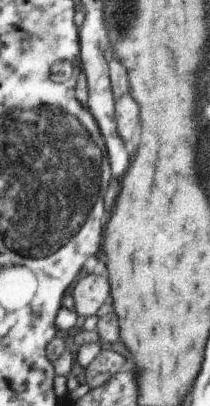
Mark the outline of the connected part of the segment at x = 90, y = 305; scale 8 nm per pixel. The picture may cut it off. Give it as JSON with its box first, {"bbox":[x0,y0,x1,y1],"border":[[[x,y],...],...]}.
{"bbox":[71,273,109,319],"border":[[[91,273],[75,283],[71,297],[75,303],[75,315],[83,315],[87,319],[87,317],[95,315],[95,311],[109,297],[109,285],[103,277]]]}

